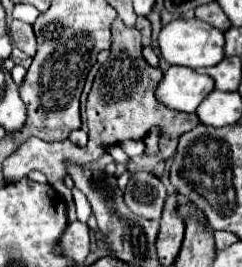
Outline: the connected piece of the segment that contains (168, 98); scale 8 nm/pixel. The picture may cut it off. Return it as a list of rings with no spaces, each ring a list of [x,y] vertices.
[[[170,66],[156,88],[156,98],[158,102],[162,102],[172,110],[196,112],[198,104],[212,90],[214,90],[214,82],[208,76],[198,74],[192,68]]]

